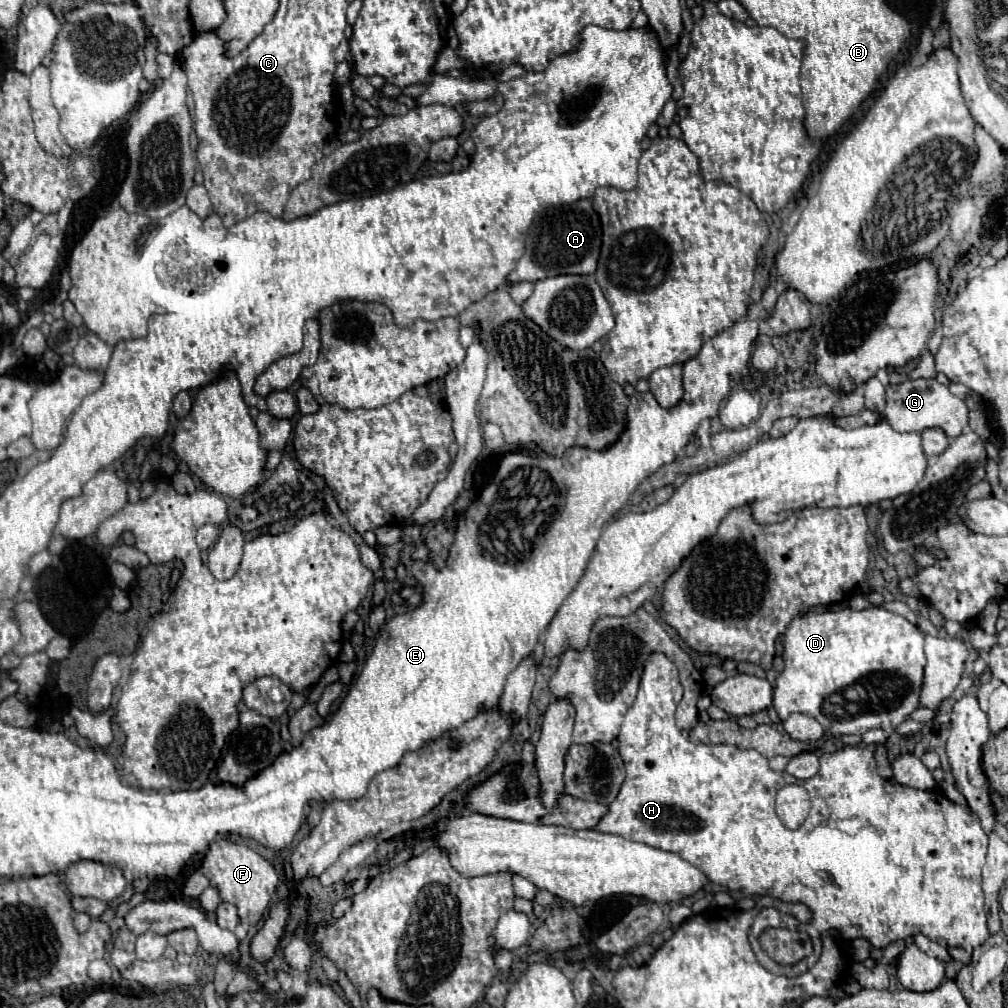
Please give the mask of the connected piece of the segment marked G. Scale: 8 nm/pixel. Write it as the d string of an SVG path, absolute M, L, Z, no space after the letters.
M906 380L902 384L886 384L886 406L882 414L872 410L862 410L858 416L846 416L836 420L842 428L858 428L858 426L872 426L874 422L886 420L898 432L922 432L926 428L938 428L948 438L956 438L962 434L962 428L968 424L968 408L966 404L956 398L948 386L936 380Z

